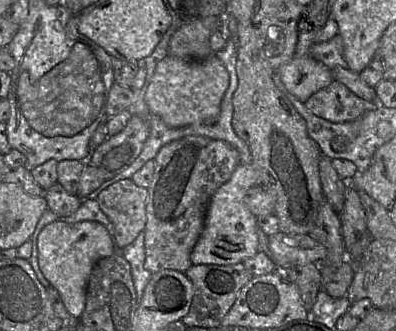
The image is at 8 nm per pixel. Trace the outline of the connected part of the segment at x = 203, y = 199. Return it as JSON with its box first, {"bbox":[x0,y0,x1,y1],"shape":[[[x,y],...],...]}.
{"bbox":[144,135,240,274],"shape":[[[189,135],[164,145],[154,160],[155,172],[148,187],[146,205],[144,267],[152,274],[164,269],[185,273],[192,265],[190,255],[204,228],[210,200],[217,189],[231,178],[237,166],[240,165],[240,156],[234,146],[223,140]]]}

